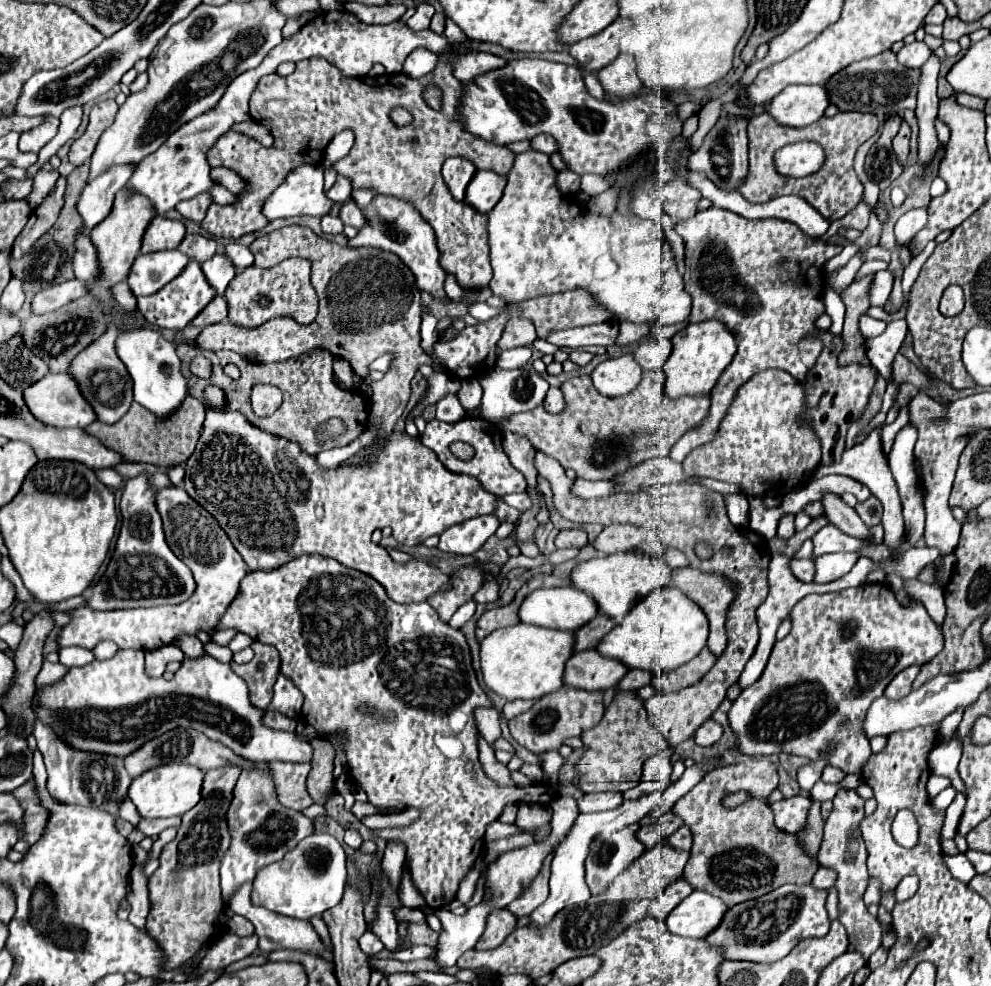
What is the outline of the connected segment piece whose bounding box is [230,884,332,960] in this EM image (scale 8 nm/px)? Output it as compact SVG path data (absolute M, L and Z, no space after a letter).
M244 884L240 888L240 892L236 892L230 900L230 910L234 914L244 916L246 920L250 920L256 928L256 936L258 936L258 948L266 954L274 952L274 950L282 950L282 948L292 948L292 950L302 950L302 952L314 952L320 956L326 956L326 960L332 960L332 954L328 952L328 948L320 942L316 930L312 928L310 920L294 920L290 916L280 916L276 912L270 912L264 906L254 906L250 900L250 892L252 892L252 884Z

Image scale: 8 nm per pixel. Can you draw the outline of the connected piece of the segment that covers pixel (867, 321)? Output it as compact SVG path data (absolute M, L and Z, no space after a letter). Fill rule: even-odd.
M864 313L859 320L861 334L866 339L874 338L882 334L887 326L884 321L876 320Z

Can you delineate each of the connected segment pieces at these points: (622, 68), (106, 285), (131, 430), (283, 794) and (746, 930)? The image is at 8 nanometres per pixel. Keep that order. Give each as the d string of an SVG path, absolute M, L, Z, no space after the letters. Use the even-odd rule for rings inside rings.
M620 54L612 64L598 72L598 78L606 88L606 98L612 100L624 100L642 90L642 82L636 74L636 60L630 54Z
M124 188L118 192L110 216L106 216L106 220L102 220L102 224L98 224L98 228L92 228L90 238L92 238L94 246L98 248L98 258L102 264L102 276L100 276L98 284L90 286L90 294L98 296L102 300L102 308L106 312L110 312L114 306L114 300L110 296L110 286L118 284L118 280L126 280L126 276L132 268L132 262L136 260L136 256L140 252L142 236L144 236L148 224L154 220L154 216L156 216L156 210L146 196L140 196L136 192L128 192Z
M188 396L182 402L182 408L178 408L178 412L170 416L170 420L158 422L152 412L146 412L146 408L134 402L130 410L122 416L122 420L118 420L116 424L104 424L96 420L86 428L86 432L94 432L94 436L98 436L108 448L122 452L122 456L130 456L130 460L168 468L168 466L184 464L194 452L198 436L202 432L202 424L204 424L204 412L206 412L204 402Z
M268 762L268 764L258 764L268 766L274 772L278 796L286 808L292 810L304 810L312 806L312 798L306 792L306 776L310 772L310 764L292 764L292 762Z
M784 884L758 900L748 900L732 906L726 914L726 920L706 940L710 940L710 944L722 944L722 948L726 948L726 960L782 960L800 940L828 934L830 918L826 910L826 896L828 890Z

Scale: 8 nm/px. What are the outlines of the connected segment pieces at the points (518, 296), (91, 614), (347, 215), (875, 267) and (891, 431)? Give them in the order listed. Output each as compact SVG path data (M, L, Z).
M528 150L524 154L518 154L516 156L516 162L514 162L514 168L510 170L508 174L508 184L504 188L504 196L500 198L500 202L492 208L492 212L488 214L488 244L490 244L490 262L492 262L492 268L494 268L494 278L490 282L490 290L492 294L504 298L506 302L522 302L522 300L530 300L530 298L536 298L536 296L542 296L542 294L558 294L558 292L568 292L568 290L574 290L574 288L584 288L590 292L590 296L594 296L594 300L606 308L608 312L612 312L618 320L624 320L624 322L632 322L632 324L652 324L652 326L668 326L668 324L678 324L678 322L684 322L688 320L690 316L690 306L692 306L692 300L690 296L686 294L684 290L684 282L682 282L682 274L678 270L678 264L676 264L676 258L674 258L674 252L672 252L672 246L670 242L666 240L664 236L664 230L660 226L660 222L654 222L654 220L642 220L634 214L620 214L620 212L612 212L612 216L602 216L602 214L592 214L588 212L588 208L582 204L576 202L570 202L570 200L564 200L564 194L558 190L556 186L556 170L552 168L550 164L550 156L548 154L542 154L542 152L536 152L536 150Z
M164 488L156 496L158 512L164 522L166 542L170 550L186 562L196 578L194 594L174 606L162 608L132 608L132 610L110 610L98 612L88 606L72 610L72 622L62 628L58 644L60 646L82 646L92 650L102 640L112 640L118 648L142 648L156 650L160 644L170 644L180 632L196 634L198 630L212 632L226 606L234 600L240 580L248 574L248 566L240 552L234 548L218 520L198 506L184 488Z
M346 200L346 202L342 204L342 208L340 208L340 220L342 220L344 224L348 224L348 226L358 228L358 230L360 230L362 224L366 222L364 216L362 216L362 212L356 208L354 200Z
M868 260L868 262L864 262L862 268L858 270L856 278L858 278L858 276L866 276L866 272L878 272L878 270L886 270L886 268L888 268L888 264L886 264L884 260Z
M908 408L900 410L898 418L892 424L884 424L884 428L882 428L882 452L884 454L890 454L892 444L894 444L894 438L896 438L896 434L902 430L902 426L906 422L908 422Z

